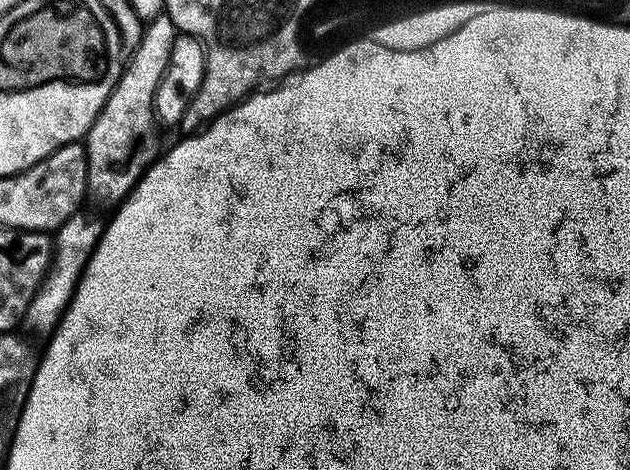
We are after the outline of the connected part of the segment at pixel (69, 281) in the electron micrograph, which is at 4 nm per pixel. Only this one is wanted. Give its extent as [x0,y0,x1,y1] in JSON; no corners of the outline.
[24,212,103,332]

